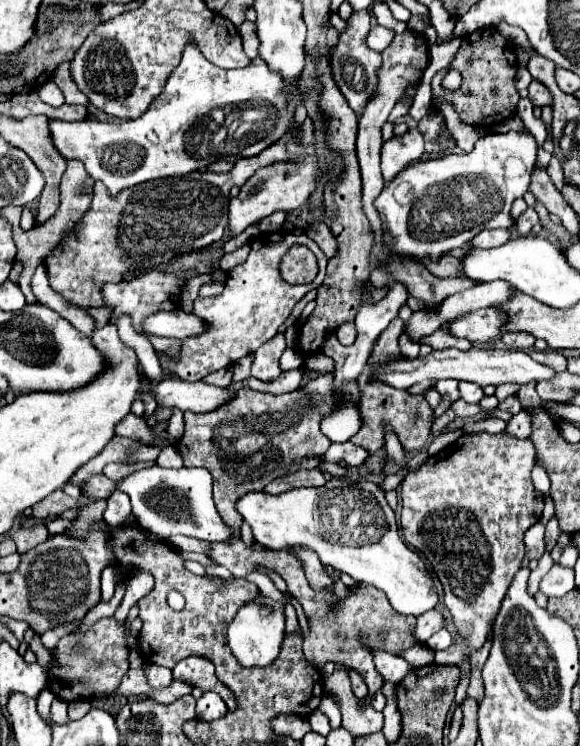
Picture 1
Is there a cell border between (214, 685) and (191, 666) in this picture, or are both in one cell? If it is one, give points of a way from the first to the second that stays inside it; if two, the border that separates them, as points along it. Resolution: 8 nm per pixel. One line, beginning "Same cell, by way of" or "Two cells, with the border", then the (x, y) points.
Same cell, by way of (202, 675)

